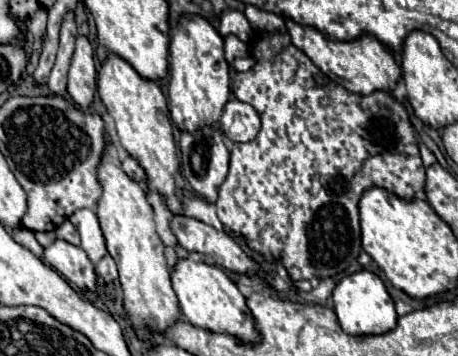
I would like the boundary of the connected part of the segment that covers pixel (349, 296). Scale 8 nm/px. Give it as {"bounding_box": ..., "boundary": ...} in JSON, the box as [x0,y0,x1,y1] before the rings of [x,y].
{"bounding_box":[333,270,397,336],"boundary":[[[359,270],[359,272],[343,278],[333,290],[333,300],[335,300],[335,314],[339,318],[339,324],[347,334],[377,336],[377,334],[385,334],[385,332],[393,330],[397,326],[395,304],[387,292],[383,280],[369,270]]]}

